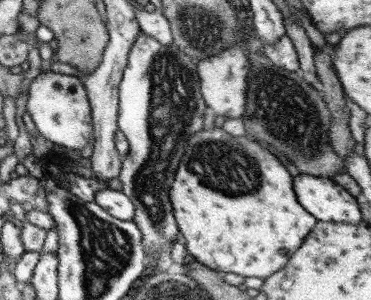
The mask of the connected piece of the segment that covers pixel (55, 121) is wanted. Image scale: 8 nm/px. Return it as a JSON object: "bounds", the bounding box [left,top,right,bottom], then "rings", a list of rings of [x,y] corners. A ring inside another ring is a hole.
{"bounds":[27,71,95,152],"rings":[[[43,71],[32,81],[28,91],[27,112],[44,138],[54,144],[81,152],[88,144],[95,143],[95,132],[87,91],[74,76]]]}

